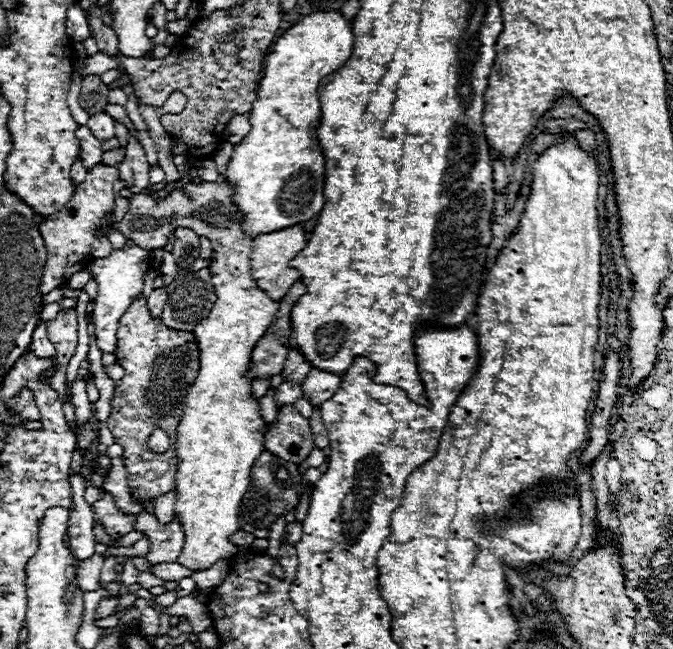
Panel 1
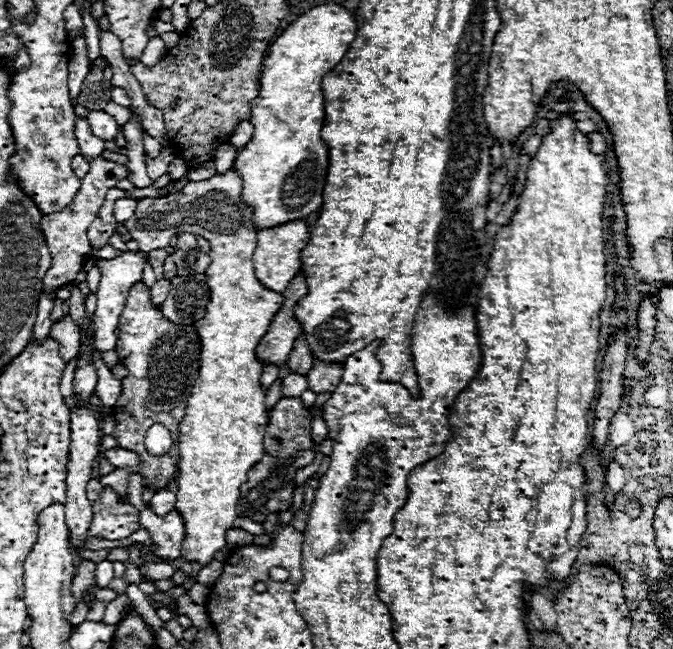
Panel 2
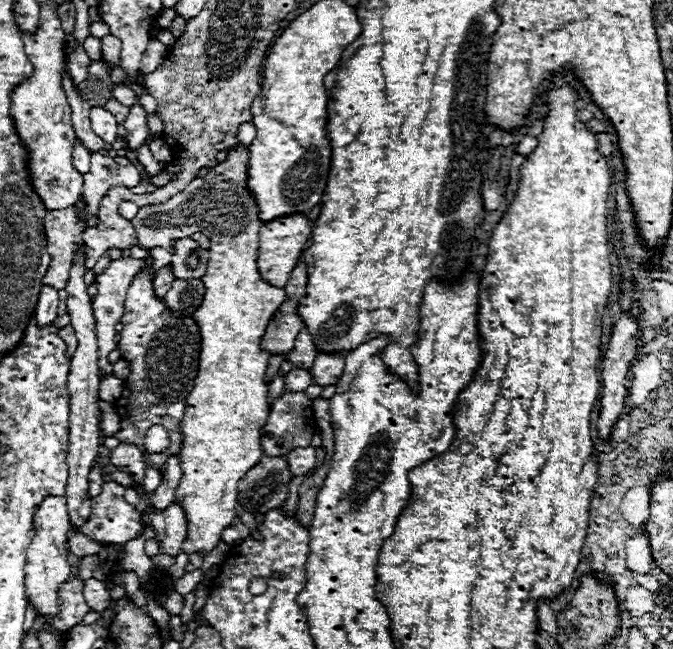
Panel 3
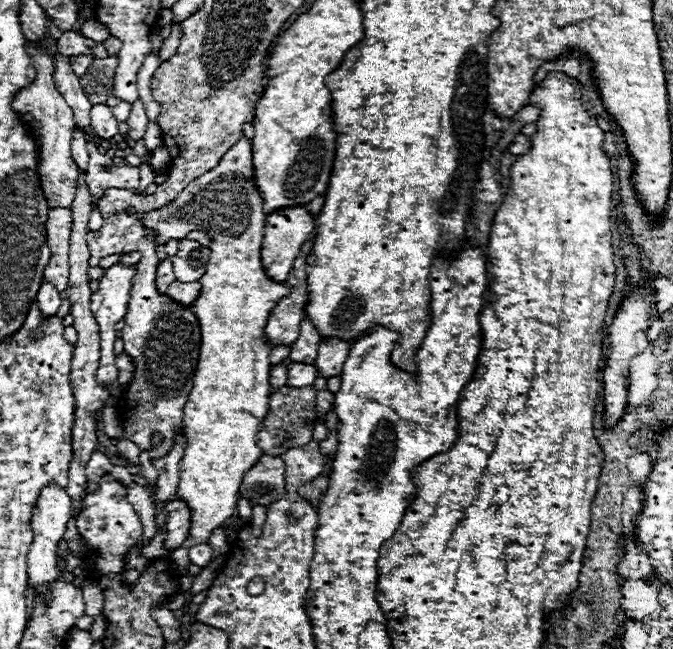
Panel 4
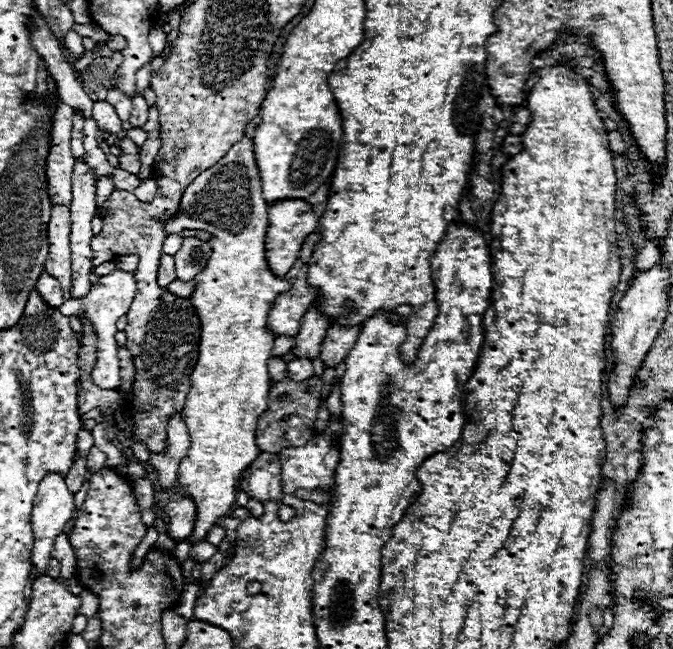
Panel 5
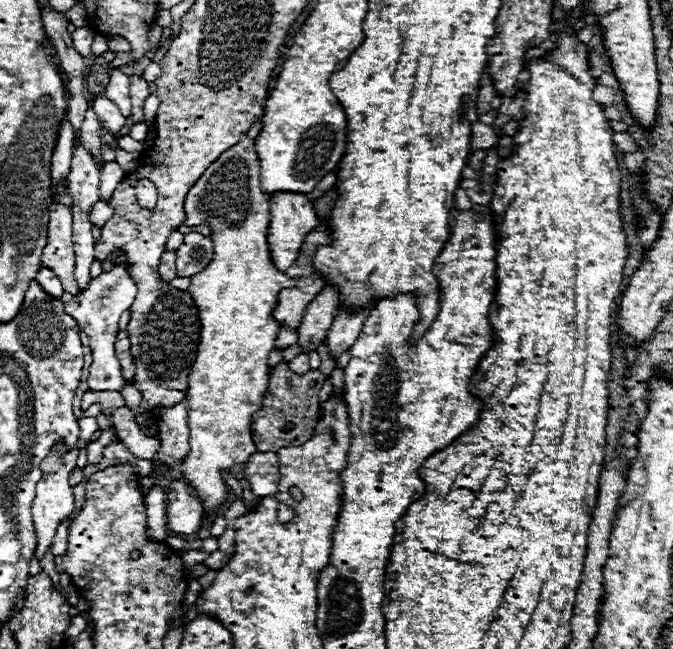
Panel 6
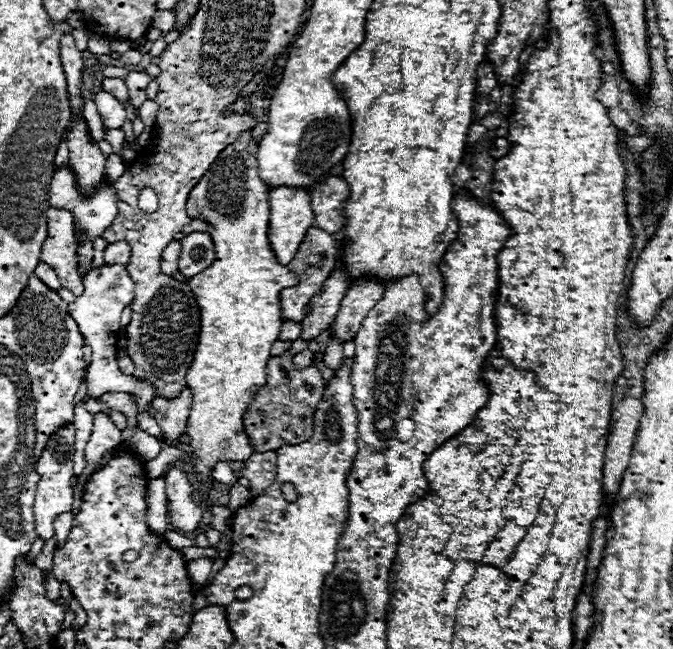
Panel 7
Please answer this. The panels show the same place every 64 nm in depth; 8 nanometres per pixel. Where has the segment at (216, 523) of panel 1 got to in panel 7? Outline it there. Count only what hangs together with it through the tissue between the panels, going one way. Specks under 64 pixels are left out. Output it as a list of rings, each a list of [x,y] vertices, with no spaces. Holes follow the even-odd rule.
[[[250,130],[244,132],[234,144],[224,148],[212,168],[206,174],[216,174],[216,192],[212,202],[212,188],[208,180],[200,180],[196,188],[192,188],[186,210],[190,218],[202,218],[210,226],[209,234],[215,246],[215,260],[204,272],[188,280],[196,302],[200,306],[202,326],[200,326],[200,340],[196,348],[196,356],[188,368],[186,384],[192,390],[192,408],[188,418],[188,436],[192,438],[192,446],[196,452],[192,454],[192,464],[196,478],[208,488],[212,486],[210,472],[218,461],[246,461],[254,452],[248,436],[242,426],[242,416],[246,406],[250,404],[252,396],[266,384],[266,362],[270,356],[270,348],[274,340],[280,336],[280,328],[284,324],[280,316],[280,292],[288,286],[298,282],[296,274],[290,272],[286,266],[276,262],[276,254],[268,242],[268,192],[270,188],[258,176],[258,140],[252,138]]]

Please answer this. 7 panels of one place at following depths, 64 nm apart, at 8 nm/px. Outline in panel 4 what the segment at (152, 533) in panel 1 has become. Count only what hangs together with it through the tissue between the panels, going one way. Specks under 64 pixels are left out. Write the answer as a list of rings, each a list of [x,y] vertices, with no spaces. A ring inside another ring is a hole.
[[[170,500],[156,516],[158,526],[166,532],[164,546],[168,550],[176,550],[190,534],[192,514],[190,508],[182,500]]]

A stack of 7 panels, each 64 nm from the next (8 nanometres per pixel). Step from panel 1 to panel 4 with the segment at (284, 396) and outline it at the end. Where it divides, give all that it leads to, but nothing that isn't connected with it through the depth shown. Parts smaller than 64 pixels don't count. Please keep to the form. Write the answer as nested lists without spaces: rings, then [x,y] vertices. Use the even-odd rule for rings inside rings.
[[[290,364],[288,366],[288,384],[294,388],[308,386],[316,378],[316,368],[312,364]]]

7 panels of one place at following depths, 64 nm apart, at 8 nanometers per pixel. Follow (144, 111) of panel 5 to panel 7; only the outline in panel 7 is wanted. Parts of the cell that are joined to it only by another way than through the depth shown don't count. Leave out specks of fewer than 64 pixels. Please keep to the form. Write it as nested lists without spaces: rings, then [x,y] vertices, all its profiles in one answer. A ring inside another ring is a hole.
[[[130,72],[126,76],[126,86],[128,86],[128,96],[130,96],[130,102],[134,108],[138,108],[144,100],[146,100],[146,84],[150,82],[152,78],[146,74],[146,72]]]

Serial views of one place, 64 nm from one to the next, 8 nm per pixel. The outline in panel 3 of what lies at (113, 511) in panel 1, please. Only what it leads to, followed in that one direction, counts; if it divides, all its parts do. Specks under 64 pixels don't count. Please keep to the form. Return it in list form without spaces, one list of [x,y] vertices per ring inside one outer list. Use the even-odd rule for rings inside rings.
[[[110,480],[110,482],[104,482],[102,492],[98,496],[90,498],[92,512],[88,516],[88,524],[84,524],[80,528],[80,532],[84,536],[88,536],[90,540],[104,544],[108,548],[122,548],[126,542],[138,538],[138,534],[142,532],[142,520],[140,520],[140,514],[136,512],[136,508],[124,500],[124,490],[126,490],[124,486]]]

